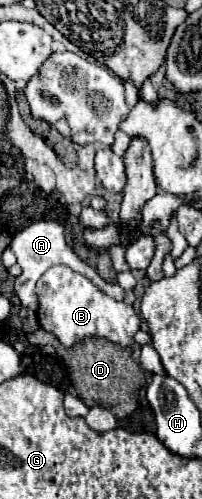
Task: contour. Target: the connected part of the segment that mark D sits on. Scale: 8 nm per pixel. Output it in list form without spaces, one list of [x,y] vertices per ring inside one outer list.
[[[42,328],[28,334],[28,342],[34,344],[34,346],[50,344],[50,346],[56,348],[58,356],[64,360],[64,364],[70,370],[70,380],[72,380],[78,396],[84,400],[86,406],[90,406],[90,408],[92,406],[102,406],[102,408],[108,408],[108,410],[114,408],[114,415],[118,419],[130,416],[137,409],[138,394],[136,392],[139,392],[147,381],[147,376],[144,370],[140,368],[140,364],[134,362],[140,356],[140,346],[138,344],[134,344],[132,348],[122,348],[122,352],[120,352],[120,346],[110,342],[110,340],[86,338],[80,344],[76,344],[72,348],[66,348],[64,344],[58,342],[58,338],[54,334],[44,332]]]

